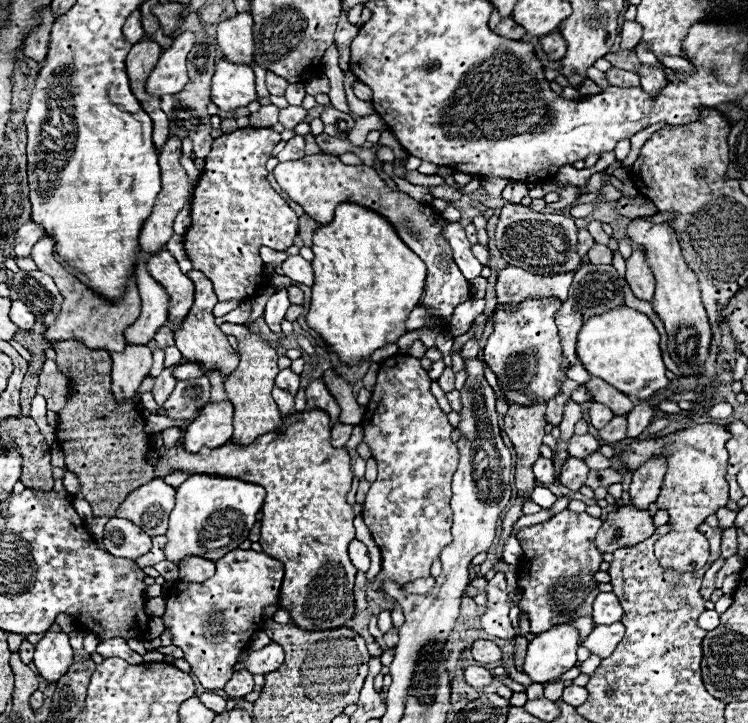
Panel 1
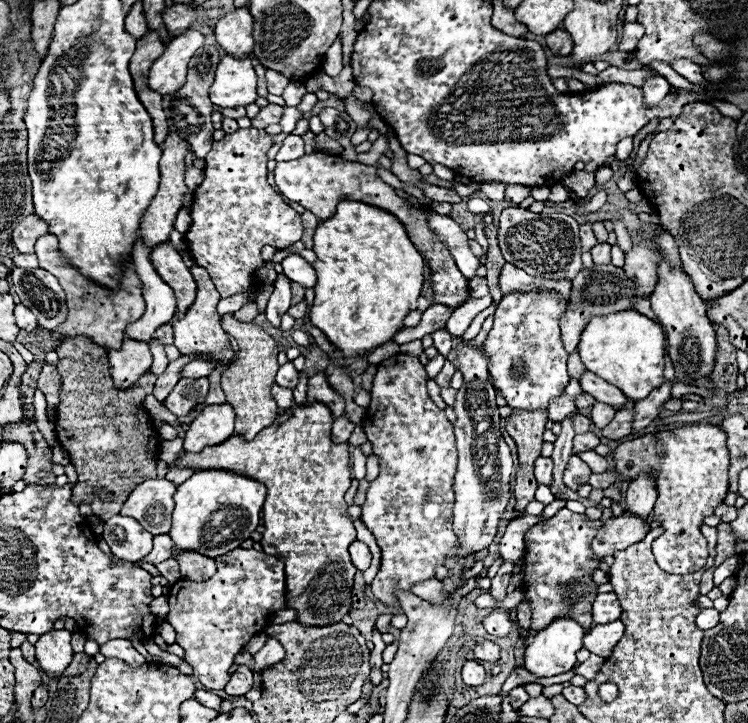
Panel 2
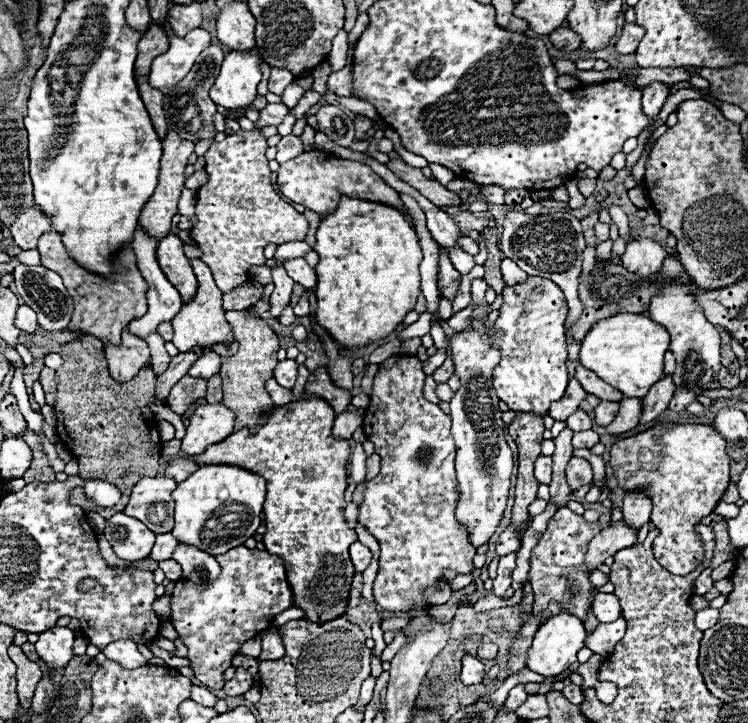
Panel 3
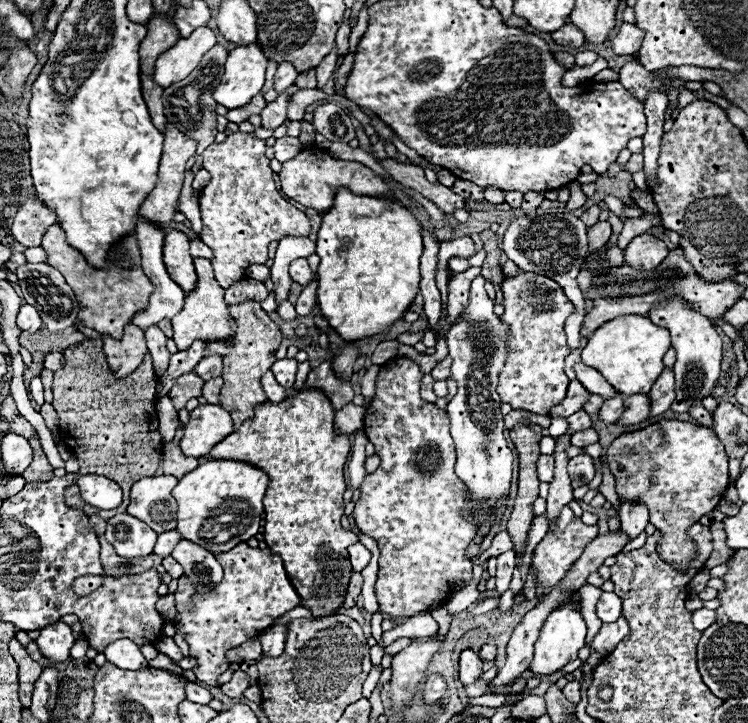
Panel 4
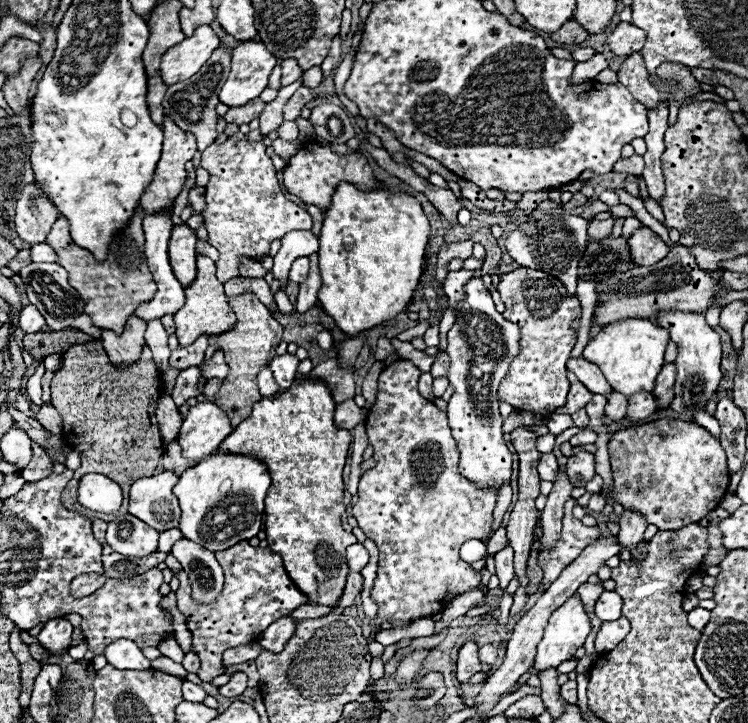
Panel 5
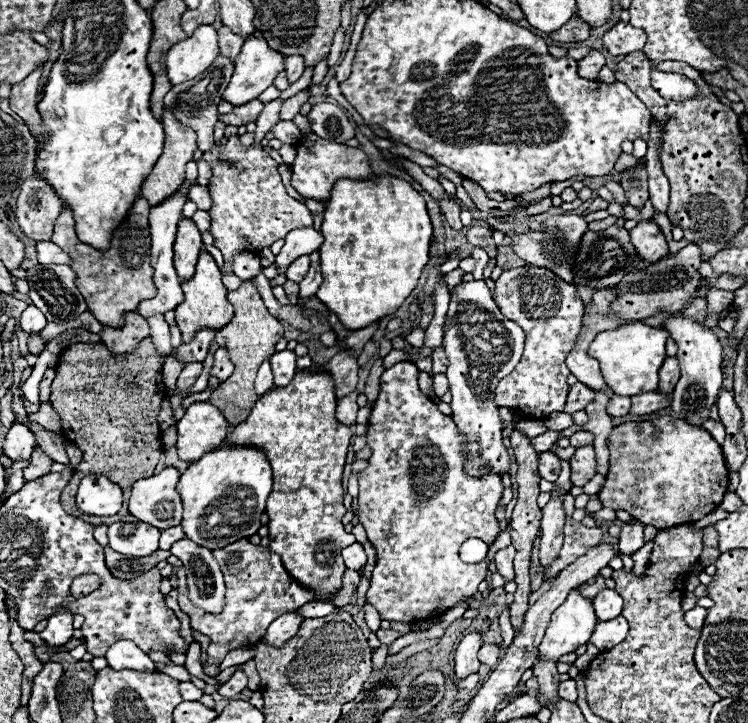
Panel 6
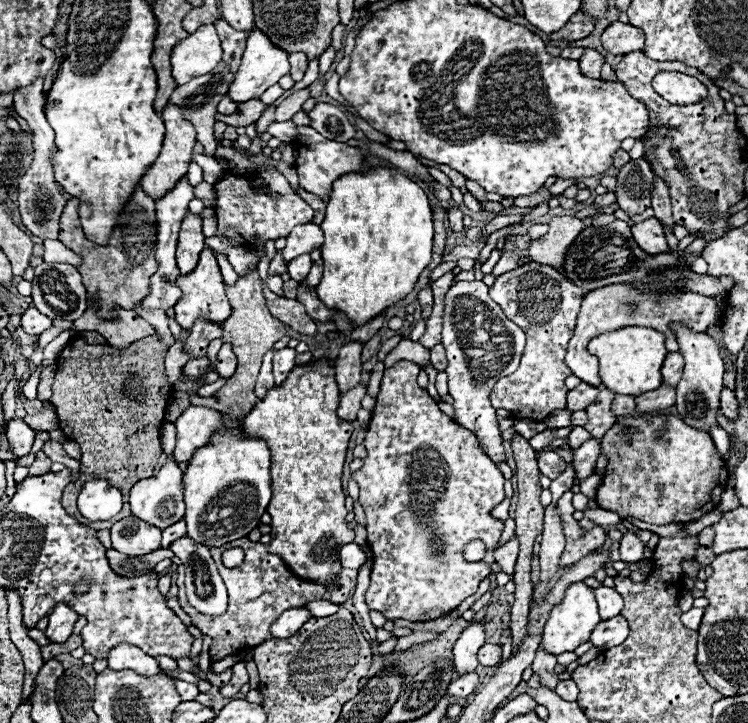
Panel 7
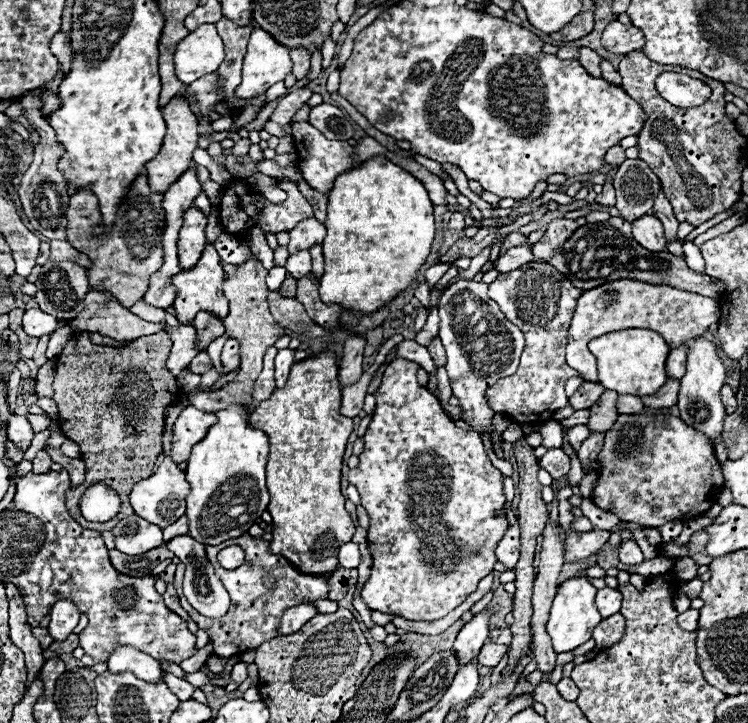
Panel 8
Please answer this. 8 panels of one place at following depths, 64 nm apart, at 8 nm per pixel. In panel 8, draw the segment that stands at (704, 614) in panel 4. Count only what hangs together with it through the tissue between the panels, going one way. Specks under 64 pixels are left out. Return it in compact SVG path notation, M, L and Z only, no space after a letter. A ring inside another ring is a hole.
M686 610L682 614L678 614L678 626L682 630L688 630L688 632L696 632L698 630L698 610Z

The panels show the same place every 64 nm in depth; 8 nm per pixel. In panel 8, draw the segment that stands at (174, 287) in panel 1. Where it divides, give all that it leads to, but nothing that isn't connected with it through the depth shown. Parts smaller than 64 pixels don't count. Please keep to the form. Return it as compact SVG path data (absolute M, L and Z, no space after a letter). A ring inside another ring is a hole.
M190 208L184 214L184 226L180 230L178 238L178 256L180 256L180 266L182 268L192 268L208 244L206 240L206 214L200 212L198 208Z

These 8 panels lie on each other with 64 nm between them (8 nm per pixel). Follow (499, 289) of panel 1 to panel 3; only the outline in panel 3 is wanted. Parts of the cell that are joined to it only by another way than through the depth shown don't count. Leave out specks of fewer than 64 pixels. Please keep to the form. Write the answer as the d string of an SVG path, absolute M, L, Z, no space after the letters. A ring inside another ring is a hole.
M504 258L502 262L502 274L504 274L504 282L512 284L512 282L524 282L524 278L528 278L524 274L524 270L520 270L510 258Z

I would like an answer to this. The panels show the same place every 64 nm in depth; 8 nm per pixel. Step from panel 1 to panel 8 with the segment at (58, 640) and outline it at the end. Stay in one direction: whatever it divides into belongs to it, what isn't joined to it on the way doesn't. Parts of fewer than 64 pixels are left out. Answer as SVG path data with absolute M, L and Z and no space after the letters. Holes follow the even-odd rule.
M58 600L50 610L50 634L54 640L66 640L78 624L80 610L72 600Z

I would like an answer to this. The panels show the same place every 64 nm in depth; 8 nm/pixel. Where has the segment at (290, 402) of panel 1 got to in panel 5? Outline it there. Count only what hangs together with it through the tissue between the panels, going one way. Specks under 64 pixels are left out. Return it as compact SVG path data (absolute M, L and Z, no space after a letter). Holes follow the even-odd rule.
M264 366L264 370L258 374L258 388L262 396L274 396L280 392L280 386L276 386L272 378L272 370L268 366Z

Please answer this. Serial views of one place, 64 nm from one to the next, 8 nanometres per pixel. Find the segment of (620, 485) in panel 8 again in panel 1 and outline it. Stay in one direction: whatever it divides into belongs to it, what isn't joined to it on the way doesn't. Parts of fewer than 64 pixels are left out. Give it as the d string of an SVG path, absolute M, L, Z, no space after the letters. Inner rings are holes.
M696 424L686 430L678 430L666 434L662 438L638 440L620 452L620 462L626 472L638 470L650 458L664 454L666 456L666 476L660 488L660 496L656 500L658 510L666 510L672 530L662 536L654 544L654 554L660 566L678 572L692 572L706 564L708 560L708 541L698 532L698 526L706 520L706 516L716 514L718 508L726 506L729 499L729 486L726 482L726 466L729 454L726 452L726 442L730 434L724 426L718 424Z

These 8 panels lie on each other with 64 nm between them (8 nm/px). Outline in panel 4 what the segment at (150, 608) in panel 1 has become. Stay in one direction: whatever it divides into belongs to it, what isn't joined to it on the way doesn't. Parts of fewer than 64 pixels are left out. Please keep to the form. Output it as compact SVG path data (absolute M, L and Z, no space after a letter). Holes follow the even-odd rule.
M166 594L162 596L158 602L156 602L156 608L158 612L164 616L164 618L174 618L176 616L176 608L174 608L174 594Z

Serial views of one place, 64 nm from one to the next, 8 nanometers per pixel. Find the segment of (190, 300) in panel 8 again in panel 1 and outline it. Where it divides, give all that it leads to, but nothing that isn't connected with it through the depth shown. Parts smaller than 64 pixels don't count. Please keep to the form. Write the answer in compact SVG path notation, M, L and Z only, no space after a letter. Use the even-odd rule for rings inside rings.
M190 270L188 276L192 278L192 282L196 286L196 294L194 294L194 306L190 308L190 312L186 314L186 318L182 320L178 330L174 330L176 348L182 352L182 356L186 360L204 362L204 366L208 366L208 370L220 370L224 376L228 376L238 366L238 352L228 344L226 334L214 324L212 308L216 306L218 296L214 294L212 282L208 282L208 278L200 270Z

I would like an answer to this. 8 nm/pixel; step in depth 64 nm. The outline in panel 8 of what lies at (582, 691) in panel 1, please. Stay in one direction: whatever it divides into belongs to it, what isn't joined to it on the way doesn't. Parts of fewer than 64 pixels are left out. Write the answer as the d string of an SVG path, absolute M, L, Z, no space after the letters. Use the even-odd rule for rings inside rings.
M562 678L556 686L558 686L558 692L560 692L562 698L568 698L570 702L578 698L578 692L580 692L580 690L578 690L578 686L576 686L570 678Z

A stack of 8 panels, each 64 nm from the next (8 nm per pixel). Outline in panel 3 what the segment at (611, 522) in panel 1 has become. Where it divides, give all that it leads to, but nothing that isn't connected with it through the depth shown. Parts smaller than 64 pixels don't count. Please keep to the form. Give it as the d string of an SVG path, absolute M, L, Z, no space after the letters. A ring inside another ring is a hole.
M618 522L614 526L608 526L608 528L600 530L596 534L596 538L592 538L592 542L588 544L588 552L584 556L586 570L592 572L600 564L604 564L604 560L608 556L614 556L618 550L624 550L624 548L632 546L636 542L636 534L638 532L634 532L624 522Z

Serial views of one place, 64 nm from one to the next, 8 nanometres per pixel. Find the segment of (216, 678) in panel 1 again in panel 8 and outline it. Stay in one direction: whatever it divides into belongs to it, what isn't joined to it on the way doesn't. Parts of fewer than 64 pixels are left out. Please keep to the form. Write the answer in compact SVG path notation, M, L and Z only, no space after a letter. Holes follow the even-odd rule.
M248 532L238 536L238 538L230 538L228 542L222 542L220 546L206 546L206 556L208 562L214 566L214 570L218 572L220 580L224 582L226 590L230 592L232 604L230 610L224 618L204 618L202 614L196 614L196 610L188 604L188 600L182 594L182 578L184 578L184 564L180 562L176 568L176 578L174 578L174 588L178 592L180 604L182 608L190 614L190 618L210 634L212 642L214 642L214 654L220 658L230 658L236 654L242 654L246 650L254 650L262 642L272 640L278 634L278 626L280 626L280 618L284 614L284 610L300 604L300 602L316 602L322 598L328 598L328 578L326 576L316 576L316 574L302 574L296 566L292 566L284 556L280 554L272 554L270 552L270 542L262 540L262 538L254 538ZM226 546L240 546L246 552L246 560L240 568L236 570L226 570L216 562L216 554L226 548ZM270 572L276 578L276 588L268 590L262 582L262 574Z

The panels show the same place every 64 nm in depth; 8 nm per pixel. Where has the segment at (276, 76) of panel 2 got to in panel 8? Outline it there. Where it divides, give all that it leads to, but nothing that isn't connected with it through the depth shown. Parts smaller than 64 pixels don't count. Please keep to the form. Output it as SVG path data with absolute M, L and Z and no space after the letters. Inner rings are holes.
M292 48L290 50L290 56L292 56L292 62L294 62L294 70L292 74L300 80L308 74L310 70L310 52L306 48Z

